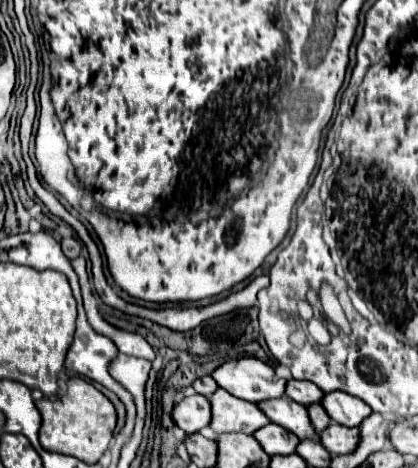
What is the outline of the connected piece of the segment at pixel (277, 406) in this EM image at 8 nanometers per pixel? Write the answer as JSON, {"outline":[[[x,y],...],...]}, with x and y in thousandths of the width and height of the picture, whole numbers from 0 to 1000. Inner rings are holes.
{"outline":[[[670,848],[670,853],[651,853],[651,857],[622,857],[612,861],[622,865],[622,878],[660,908],[699,921],[708,934],[732,938],[732,934],[756,934],[761,925],[746,917],[732,870],[699,857],[694,848]]]}

